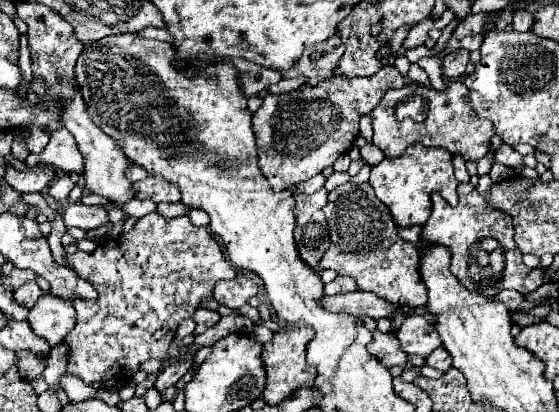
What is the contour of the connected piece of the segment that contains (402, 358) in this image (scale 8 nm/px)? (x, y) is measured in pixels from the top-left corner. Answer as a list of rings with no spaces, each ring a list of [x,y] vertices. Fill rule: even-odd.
[[[378,328],[372,332],[372,342],[368,344],[368,350],[386,366],[386,368],[392,368],[396,364],[406,364],[408,362],[408,356],[400,350],[400,344],[398,340],[388,334],[388,332],[380,332]]]

